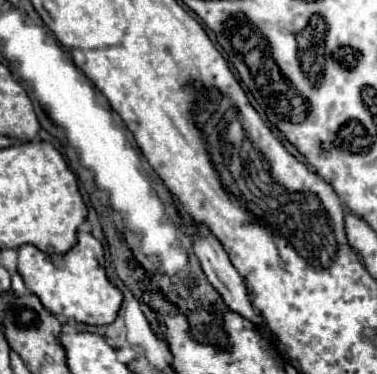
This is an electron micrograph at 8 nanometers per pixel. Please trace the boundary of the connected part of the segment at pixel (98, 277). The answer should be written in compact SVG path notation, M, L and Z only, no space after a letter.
M78 233L78 243L64 255L48 255L34 245L18 247L18 273L50 313L88 325L114 323L124 299L122 291L106 275L104 247L92 233Z

